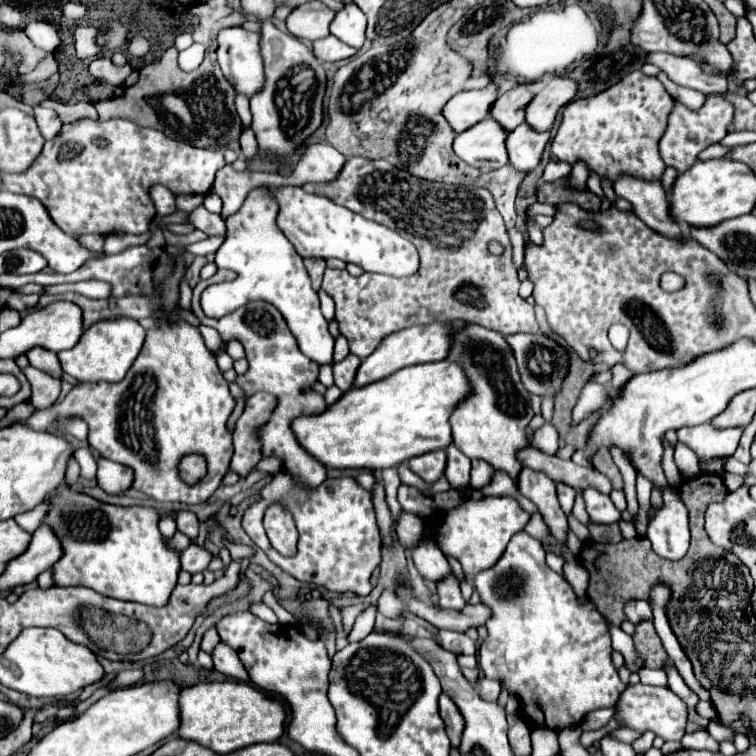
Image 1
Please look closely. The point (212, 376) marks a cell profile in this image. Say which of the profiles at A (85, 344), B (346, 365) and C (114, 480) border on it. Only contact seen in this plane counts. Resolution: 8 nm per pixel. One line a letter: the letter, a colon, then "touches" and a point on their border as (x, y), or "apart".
A: touches (127, 370)
B: apart
C: touches (123, 465)

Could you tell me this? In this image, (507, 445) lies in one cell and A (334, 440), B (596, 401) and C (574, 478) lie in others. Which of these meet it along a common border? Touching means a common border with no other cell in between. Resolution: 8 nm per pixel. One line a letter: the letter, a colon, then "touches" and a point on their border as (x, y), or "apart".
A: touches (465, 400)
B: apart
C: touches (519, 458)

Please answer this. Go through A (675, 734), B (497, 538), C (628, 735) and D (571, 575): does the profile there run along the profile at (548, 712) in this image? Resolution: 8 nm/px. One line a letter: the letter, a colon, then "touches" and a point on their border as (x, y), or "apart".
A: touches (619, 697)
B: touches (501, 554)
C: apart
D: touches (571, 587)

